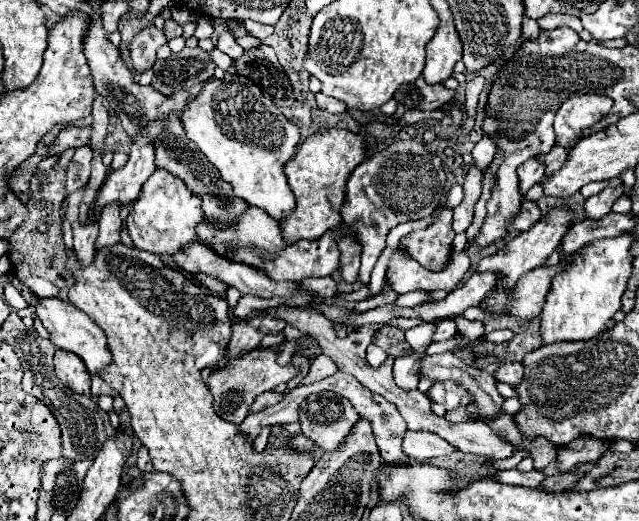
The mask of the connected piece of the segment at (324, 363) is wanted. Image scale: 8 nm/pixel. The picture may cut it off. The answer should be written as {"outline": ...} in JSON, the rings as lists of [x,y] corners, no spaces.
{"outline":[[[317,355],[317,357],[311,361],[309,373],[301,379],[301,385],[311,385],[311,383],[315,383],[315,381],[321,381],[321,379],[333,375],[335,371],[339,371],[339,369],[335,369],[335,363],[333,363],[327,355]]]}

